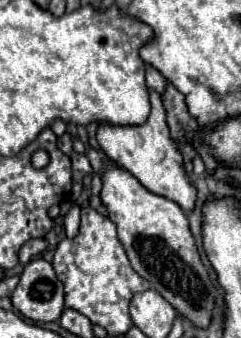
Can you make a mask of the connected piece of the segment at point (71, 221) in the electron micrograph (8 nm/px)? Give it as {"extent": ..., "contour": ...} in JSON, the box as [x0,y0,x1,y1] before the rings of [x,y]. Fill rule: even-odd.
{"extent":[65,203,81,238],"contour":[[[74,203],[71,210],[65,214],[65,234],[67,234],[67,238],[77,236],[77,232],[79,232],[80,210],[81,208]]]}

